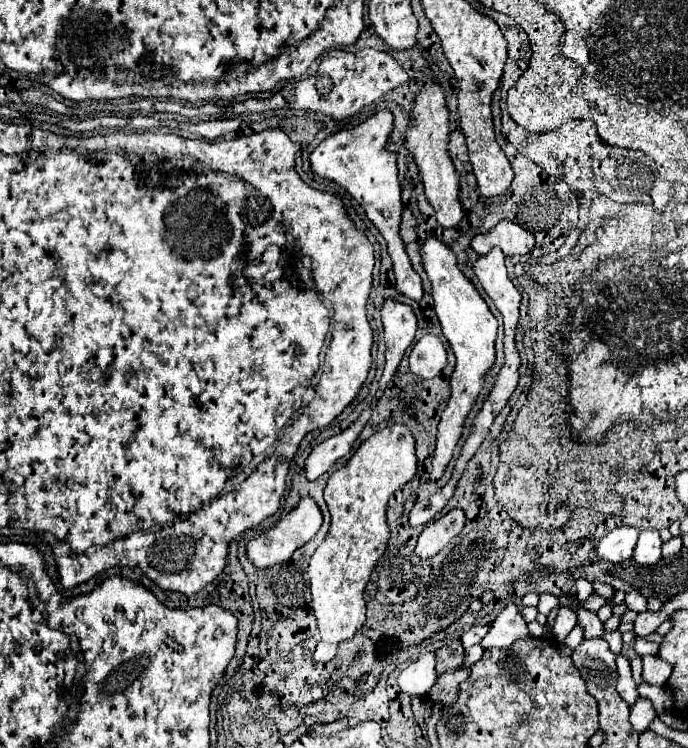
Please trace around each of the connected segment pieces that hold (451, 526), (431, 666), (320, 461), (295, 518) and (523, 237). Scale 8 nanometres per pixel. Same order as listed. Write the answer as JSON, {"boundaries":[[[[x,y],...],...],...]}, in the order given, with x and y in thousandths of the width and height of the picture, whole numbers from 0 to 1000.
{"boundaries":[[[[666,679],[654,682],[642,693],[625,698],[613,709],[613,714],[605,725],[605,743],[610,743],[610,746],[634,743],[640,735],[645,735],[669,714],[669,709],[674,706],[674,698],[677,698],[677,690]]],[[[628,872],[610,877],[578,904],[584,925],[596,930],[619,930],[622,922],[634,914],[634,909],[637,898],[634,898],[634,880]]],[[[535,543],[523,559],[503,575],[497,575],[491,583],[480,583],[477,588],[459,594],[451,604],[451,610],[445,612],[445,639],[448,642],[459,642],[462,636],[468,636],[480,623],[485,623],[500,607],[509,604],[515,588],[520,586],[520,580],[526,578],[526,572],[532,570],[535,559],[538,559],[541,543]]],[[[442,666],[398,706],[392,706],[390,711],[384,711],[375,719],[366,719],[358,727],[358,743],[372,759],[392,759],[398,754],[416,751],[427,741],[427,735],[433,735],[436,730],[442,730],[448,722],[456,719],[456,714],[465,709],[465,703],[468,703],[468,687],[465,687],[462,674],[453,666]]],[[[727,294],[706,313],[686,318],[686,332],[695,340],[709,340],[718,329],[727,329],[735,342],[767,340],[776,332],[776,316],[744,294]]]]}

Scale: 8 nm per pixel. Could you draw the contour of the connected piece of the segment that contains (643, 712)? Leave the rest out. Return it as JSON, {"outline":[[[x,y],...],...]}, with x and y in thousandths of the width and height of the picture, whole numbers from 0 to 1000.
{"outline":[[[930,933],[924,939],[924,944],[919,944],[919,952],[916,952],[916,965],[919,965],[919,973],[924,979],[936,979],[945,973],[945,968],[956,960],[951,944],[945,936],[939,933]]]}

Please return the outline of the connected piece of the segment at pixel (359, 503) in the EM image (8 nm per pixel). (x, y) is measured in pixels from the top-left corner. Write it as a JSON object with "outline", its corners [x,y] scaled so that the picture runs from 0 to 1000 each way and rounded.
{"outline":[[[573,567],[529,588],[517,607],[494,628],[480,634],[471,652],[471,668],[477,674],[483,701],[477,717],[459,733],[448,759],[453,816],[465,842],[456,882],[480,885],[491,872],[491,861],[517,848],[520,829],[532,832],[529,786],[567,722],[561,674],[578,652],[605,636],[605,631],[608,612],[602,607],[599,578],[584,567]]]}

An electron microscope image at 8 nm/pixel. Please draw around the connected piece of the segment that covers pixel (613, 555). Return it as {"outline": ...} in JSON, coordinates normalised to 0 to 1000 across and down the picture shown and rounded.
{"outline":[[[901,703],[901,706],[892,706],[887,714],[881,714],[869,733],[866,733],[866,741],[875,746],[875,749],[884,749],[884,751],[907,751],[907,749],[916,749],[919,746],[919,735],[924,733],[924,719],[927,719],[930,709],[927,706],[919,706],[919,703]]]}

